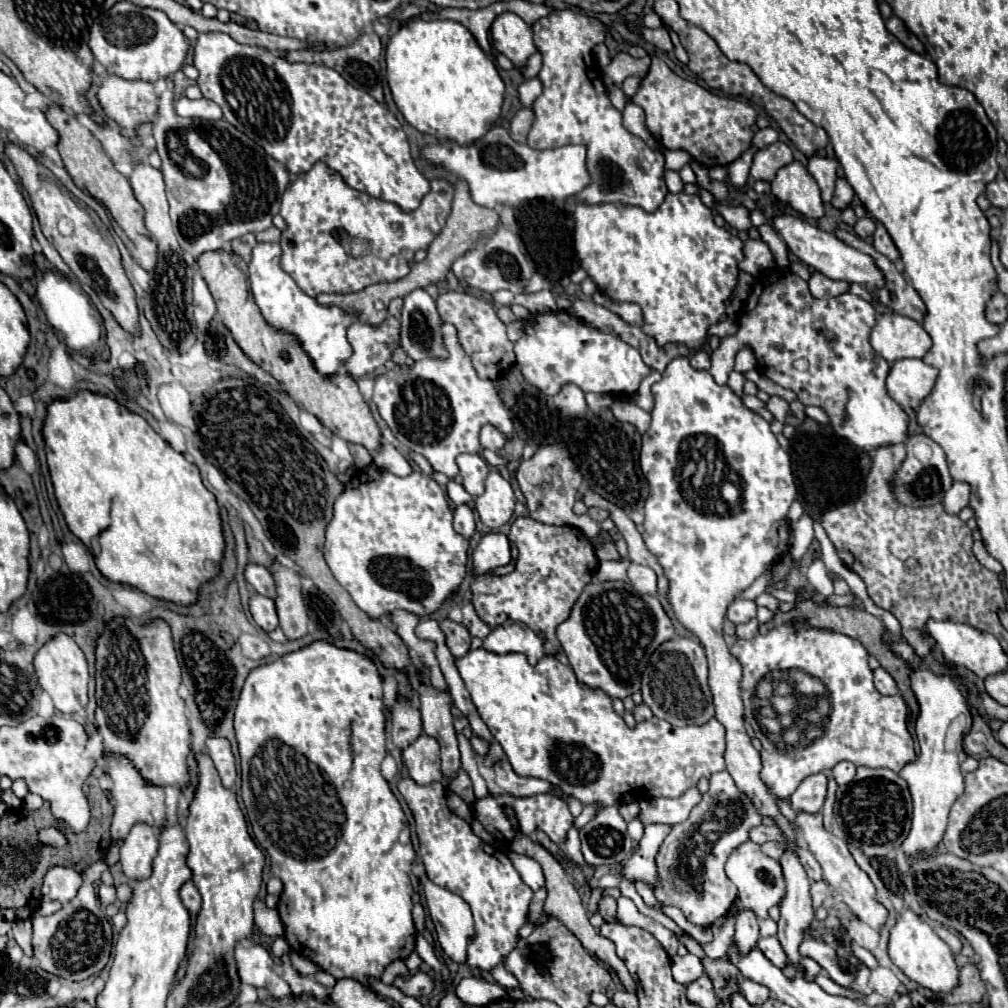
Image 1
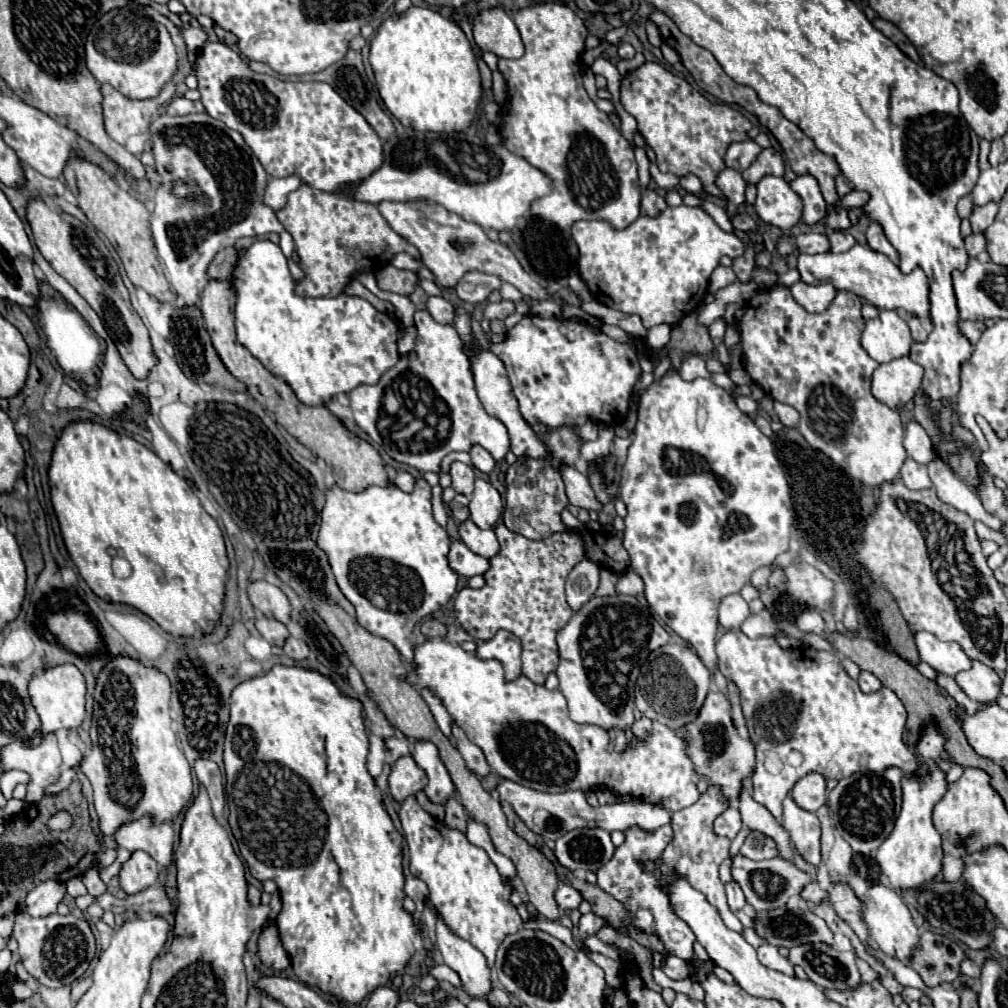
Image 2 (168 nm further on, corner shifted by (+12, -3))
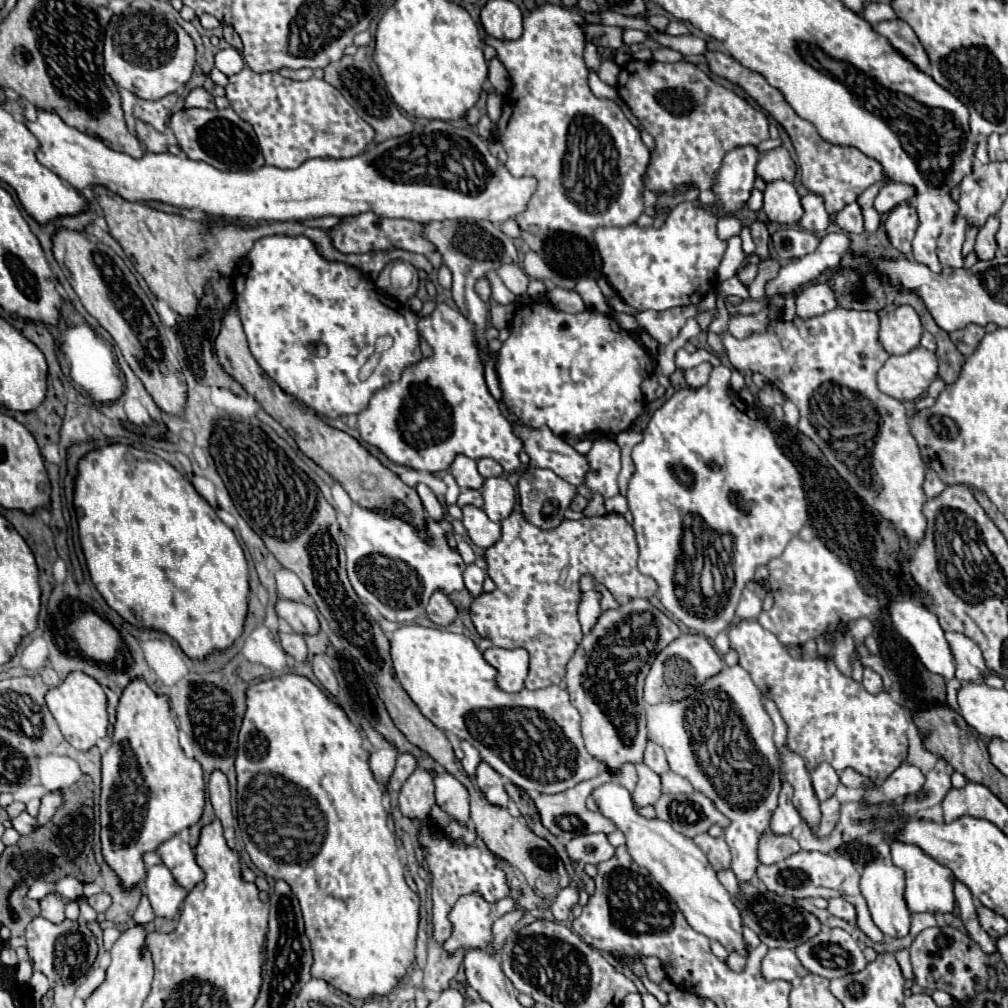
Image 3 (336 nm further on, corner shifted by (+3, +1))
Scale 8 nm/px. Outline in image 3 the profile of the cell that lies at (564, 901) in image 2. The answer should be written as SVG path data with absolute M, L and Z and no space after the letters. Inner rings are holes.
M567 887L555 897L551 913L557 921L567 921L573 905L577 905L577 887Z

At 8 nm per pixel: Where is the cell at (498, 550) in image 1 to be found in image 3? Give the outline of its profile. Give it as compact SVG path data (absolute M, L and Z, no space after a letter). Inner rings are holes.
M465 505L461 511L463 511L463 525L465 525L471 541L477 547L487 549L501 537L501 525L491 521L483 509L479 509L475 505Z

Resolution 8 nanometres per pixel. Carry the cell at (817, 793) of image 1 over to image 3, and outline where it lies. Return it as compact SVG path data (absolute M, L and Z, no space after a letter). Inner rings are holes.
M821 763L817 769L813 769L811 779L813 779L813 789L815 789L819 801L829 799L839 785L839 775L835 773L835 769L829 763Z

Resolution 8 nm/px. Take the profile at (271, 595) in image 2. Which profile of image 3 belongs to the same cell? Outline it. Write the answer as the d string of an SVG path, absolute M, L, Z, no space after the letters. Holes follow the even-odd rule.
M279 599L275 609L277 609L277 615L279 615L281 619L285 619L297 633L303 633L303 635L317 635L319 629L321 629L319 619L317 619L315 611L313 611L309 605Z

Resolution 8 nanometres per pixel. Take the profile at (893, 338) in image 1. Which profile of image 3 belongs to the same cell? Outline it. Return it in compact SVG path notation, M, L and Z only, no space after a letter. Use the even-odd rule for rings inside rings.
M899 305L881 317L879 339L889 355L905 355L921 341L923 325L917 311L911 305Z

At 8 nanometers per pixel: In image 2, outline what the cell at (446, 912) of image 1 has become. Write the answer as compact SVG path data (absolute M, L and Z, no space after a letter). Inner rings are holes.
M434 911L434 917L436 917L434 945L442 955L444 963L460 975L462 985L470 997L484 999L484 995L492 989L490 971L486 967L484 955L470 941L456 937L456 933L452 933L448 925L444 925L444 919L440 917L440 913Z

